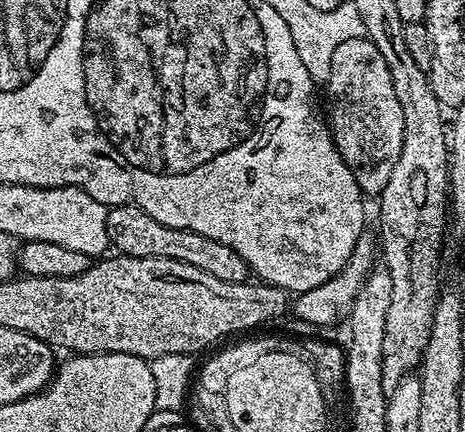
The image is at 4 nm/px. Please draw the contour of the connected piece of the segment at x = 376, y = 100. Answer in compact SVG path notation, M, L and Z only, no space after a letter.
M365 36L340 42L332 54L332 74L324 91L330 95L328 127L332 146L340 158L344 158L348 170L352 170L352 178L356 178L363 197L381 196L384 186L388 186L392 166L396 166L396 158L400 158L404 130L404 110L400 110L384 54Z

